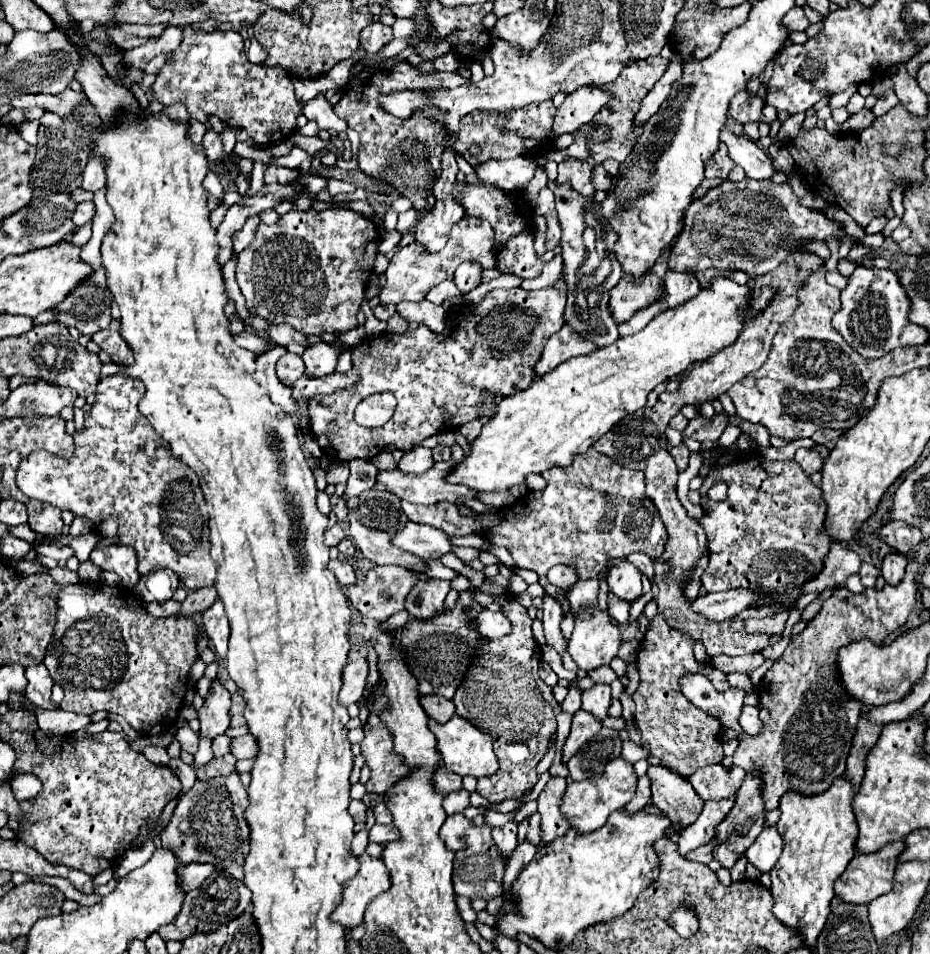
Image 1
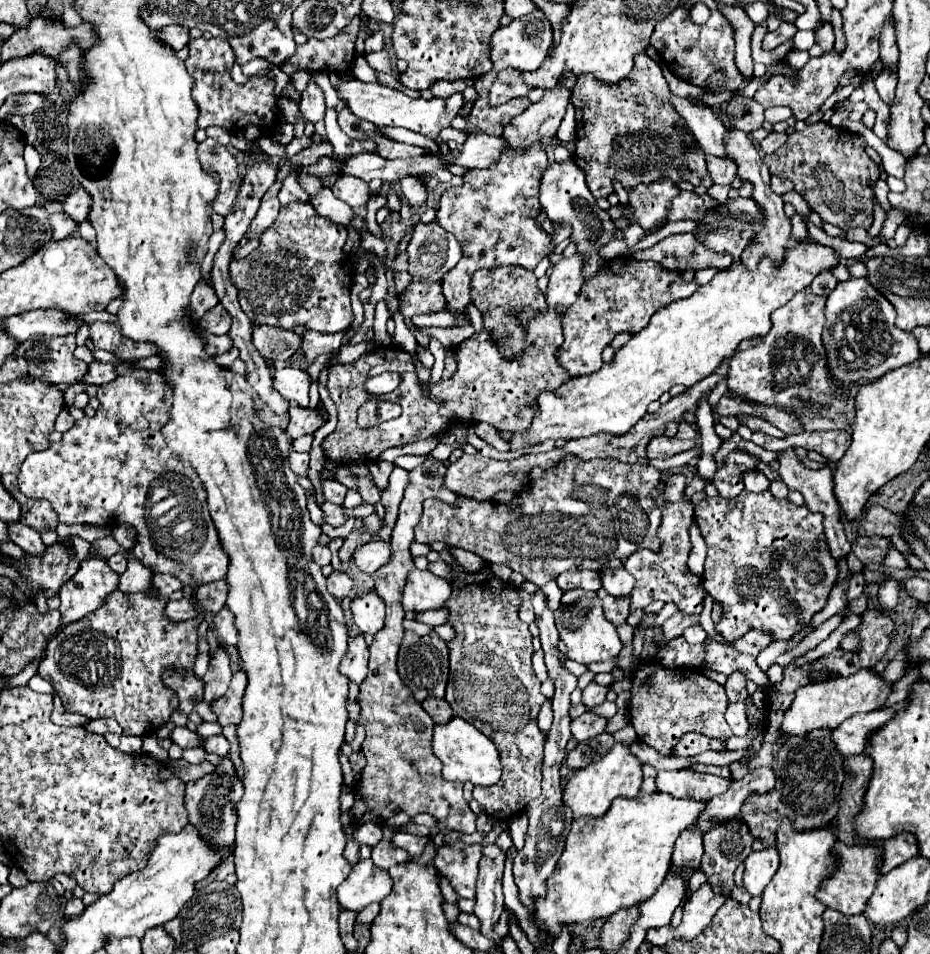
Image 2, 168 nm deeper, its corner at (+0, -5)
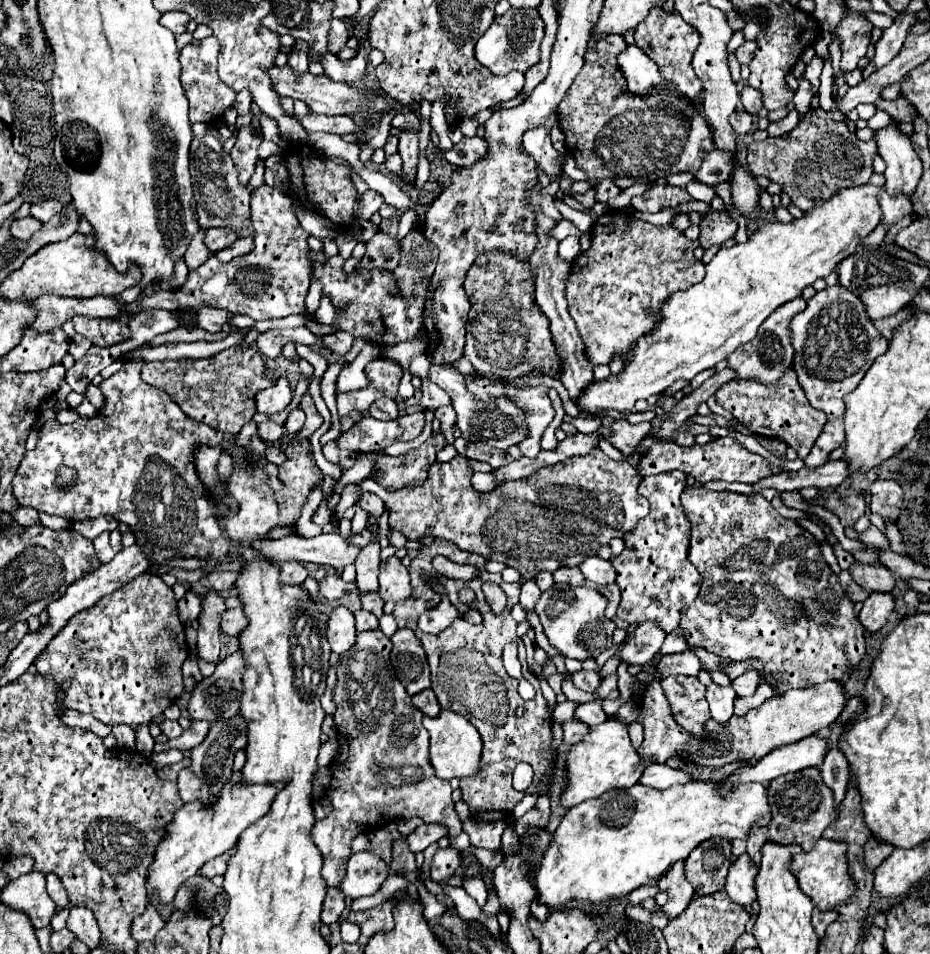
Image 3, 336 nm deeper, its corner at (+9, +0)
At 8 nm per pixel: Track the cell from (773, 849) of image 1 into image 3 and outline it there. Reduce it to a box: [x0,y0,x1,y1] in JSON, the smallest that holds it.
[724,855,758,905]

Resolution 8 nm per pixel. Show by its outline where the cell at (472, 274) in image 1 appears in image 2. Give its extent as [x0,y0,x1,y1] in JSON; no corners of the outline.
[471,266,545,358]

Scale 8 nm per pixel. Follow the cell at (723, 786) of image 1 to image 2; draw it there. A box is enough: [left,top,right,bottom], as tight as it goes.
[657,770,733,802]

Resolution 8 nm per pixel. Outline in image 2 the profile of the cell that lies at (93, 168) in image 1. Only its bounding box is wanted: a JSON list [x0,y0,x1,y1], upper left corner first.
[63,188,93,222]

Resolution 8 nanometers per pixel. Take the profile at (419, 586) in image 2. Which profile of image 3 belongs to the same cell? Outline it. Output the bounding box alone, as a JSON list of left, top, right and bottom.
[378,555,410,601]

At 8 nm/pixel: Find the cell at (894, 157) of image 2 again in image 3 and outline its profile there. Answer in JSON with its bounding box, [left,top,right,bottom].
[880,193,912,225]

